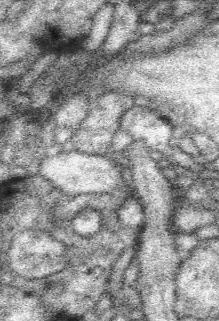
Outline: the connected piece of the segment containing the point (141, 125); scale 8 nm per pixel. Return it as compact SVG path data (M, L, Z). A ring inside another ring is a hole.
M133 107L123 112L120 116L120 130L132 135L134 142L144 142L151 151L158 151L166 156L172 163L171 167L178 165L189 169L189 174L200 176L203 170L201 164L194 162L192 156L170 147L173 142L174 132L172 123L163 117L156 109Z

